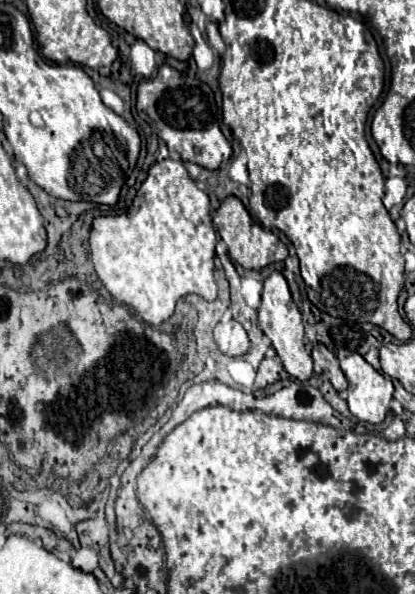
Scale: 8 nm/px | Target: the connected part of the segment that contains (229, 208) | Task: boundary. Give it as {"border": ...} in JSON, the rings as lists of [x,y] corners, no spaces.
{"border":[[[227,197],[221,207],[215,211],[213,215],[213,223],[217,225],[217,231],[221,235],[221,239],[227,243],[229,247],[229,255],[235,263],[239,263],[243,269],[255,269],[261,271],[263,267],[283,261],[287,257],[287,247],[279,241],[277,235],[273,235],[271,231],[265,231],[259,223],[255,223],[251,219],[251,215],[247,213],[247,209],[243,207],[243,203],[237,197]]]}

